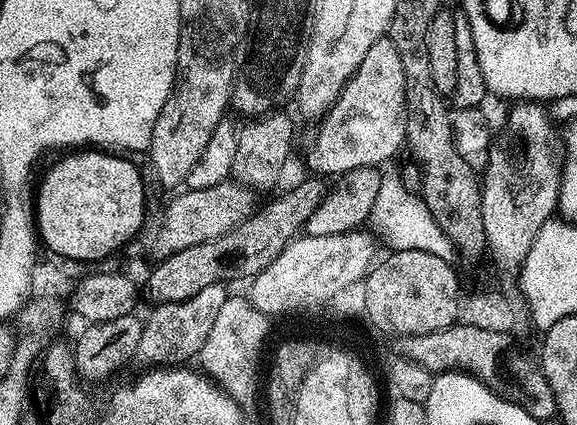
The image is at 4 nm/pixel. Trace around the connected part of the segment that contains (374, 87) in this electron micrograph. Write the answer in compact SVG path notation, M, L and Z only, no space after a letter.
M390 38L373 42L339 99L332 102L326 115L318 121L315 141L307 152L307 164L315 171L312 173L323 178L338 178L358 168L383 166L404 147L406 113L405 68L401 54Z

